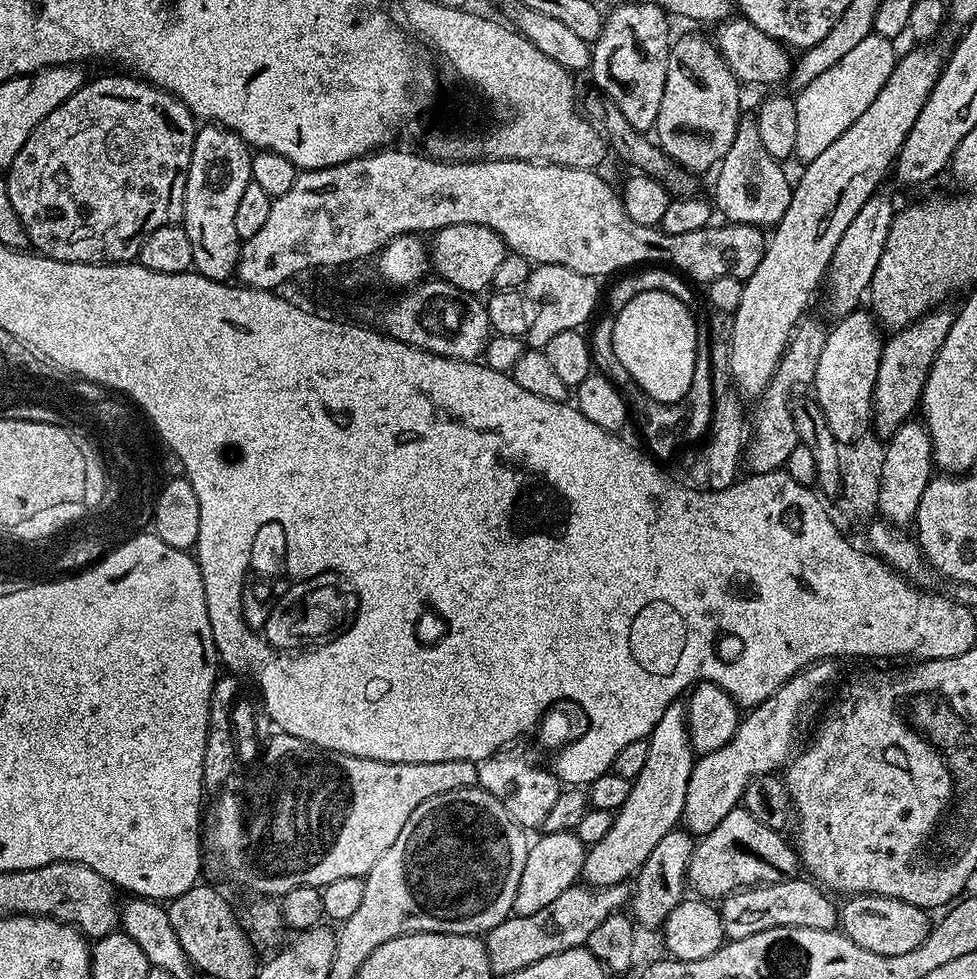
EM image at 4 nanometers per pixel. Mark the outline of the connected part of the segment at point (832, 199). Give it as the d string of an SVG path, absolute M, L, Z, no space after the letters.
M936 46L912 47L916 48L910 49L905 56L903 53L897 59L890 78L886 78L886 86L878 90L878 98L874 98L874 102L870 102L870 106L862 110L860 117L850 126L850 130L838 134L838 138L834 138L834 142L830 142L830 146L826 146L826 150L822 150L818 158L803 165L804 173L801 174L800 181L795 181L790 204L767 237L762 262L758 262L758 270L754 270L754 274L750 274L750 278L744 281L742 302L738 302L738 310L732 318L734 338L730 342L730 380L731 383L737 384L735 387L745 397L748 395L756 398L766 390L766 386L776 373L780 359L783 358L784 349L788 347L794 329L805 315L803 312L807 310L816 287L819 284L821 287L828 273L828 265L839 239L862 206L878 192L884 175L887 172L889 175L906 134L910 134L910 126L914 126L914 118L918 118L922 106L926 106L926 98L930 98L937 78L944 71L946 56L945 53L932 48Z

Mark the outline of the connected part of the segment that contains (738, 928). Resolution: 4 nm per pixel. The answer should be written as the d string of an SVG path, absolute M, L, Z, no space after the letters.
M797 878L777 884L757 884L754 888L731 892L719 901L718 911L728 940L750 938L750 934L758 934L758 930L770 930L778 926L833 930L838 924L838 904L831 898L833 899L819 883L808 878Z

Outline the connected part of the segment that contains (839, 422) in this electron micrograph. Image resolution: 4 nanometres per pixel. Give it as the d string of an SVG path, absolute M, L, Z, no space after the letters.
M862 311L839 317L837 324L827 329L825 346L818 357L818 370L811 382L811 387L816 388L814 401L839 445L865 439L872 423L872 395L878 376L882 335L871 311Z

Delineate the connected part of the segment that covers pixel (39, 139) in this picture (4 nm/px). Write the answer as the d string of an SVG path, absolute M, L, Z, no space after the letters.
M135 75L100 76L97 80L89 79L58 110L46 114L40 125L33 130L30 138L26 138L26 146L18 150L14 162L6 169L6 183L10 202L14 202L14 210L22 222L28 235L28 243L41 256L49 256L52 260L61 260L71 264L123 264L139 257L140 244L154 230L167 224L180 224L184 218L184 191L190 158L194 150L194 138L198 131L198 121L188 107L177 96L148 83Z

